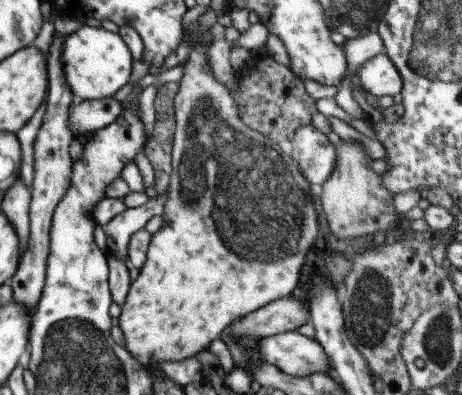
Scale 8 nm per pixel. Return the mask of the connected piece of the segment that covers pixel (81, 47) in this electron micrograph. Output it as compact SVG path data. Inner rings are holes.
M81 27L64 37L61 46L61 70L71 94L79 101L98 101L113 96L127 80L133 58L117 33L107 32L103 27Z

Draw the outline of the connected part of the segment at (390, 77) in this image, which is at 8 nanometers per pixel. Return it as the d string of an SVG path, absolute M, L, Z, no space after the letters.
M384 52L366 60L356 74L361 89L369 98L392 97L399 94L402 88L400 74Z

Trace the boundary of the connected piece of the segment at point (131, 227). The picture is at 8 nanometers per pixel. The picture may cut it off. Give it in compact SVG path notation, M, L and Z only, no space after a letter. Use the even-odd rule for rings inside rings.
M165 194L156 195L155 198L148 199L143 206L127 208L115 218L111 218L105 226L102 226L105 235L107 252L121 260L127 262L127 245L129 238L134 232L143 229L143 226L153 216L159 216L163 212L165 204Z

